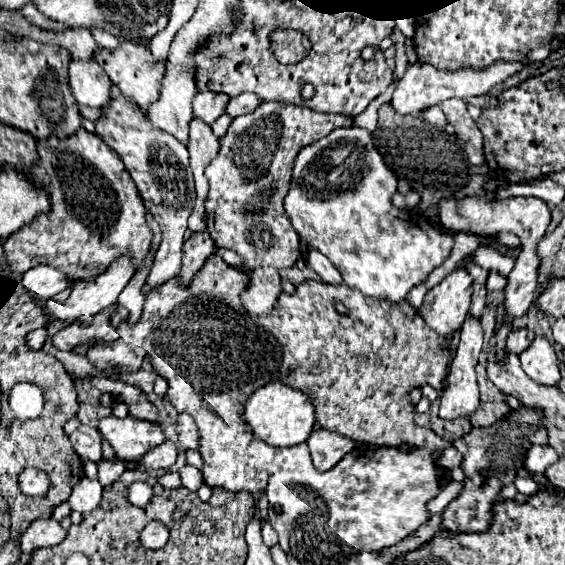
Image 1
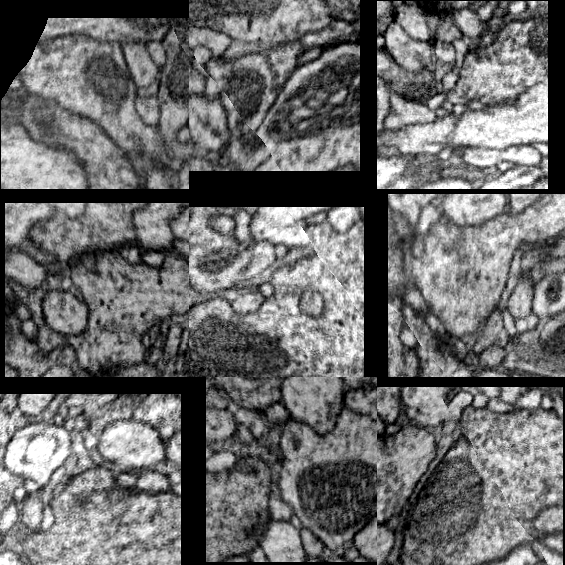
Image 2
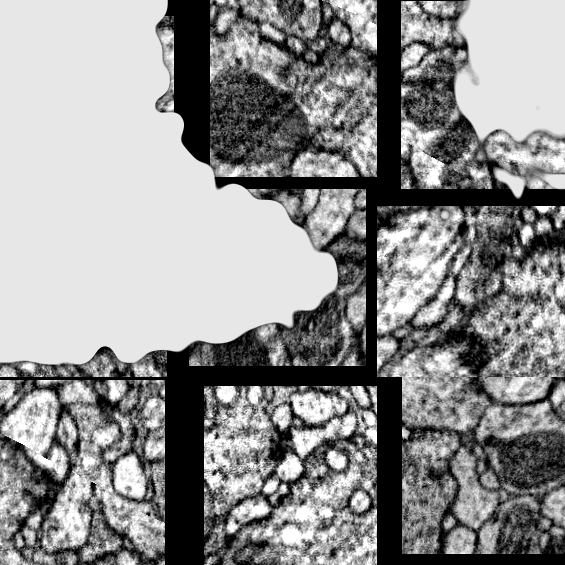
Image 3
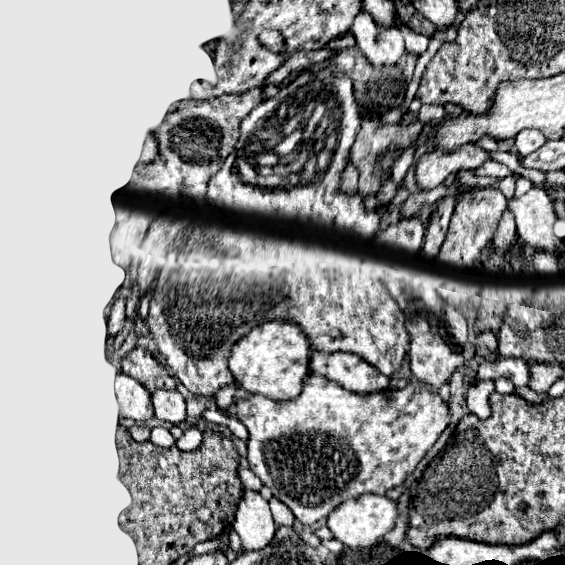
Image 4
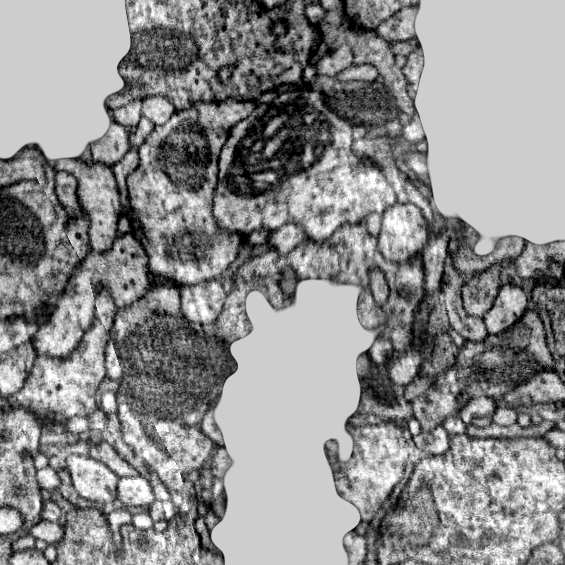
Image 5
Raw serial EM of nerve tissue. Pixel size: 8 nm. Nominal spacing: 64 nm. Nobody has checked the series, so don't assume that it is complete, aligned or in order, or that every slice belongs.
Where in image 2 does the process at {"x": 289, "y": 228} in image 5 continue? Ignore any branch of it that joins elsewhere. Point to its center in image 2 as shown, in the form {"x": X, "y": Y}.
{"x": 344, "y": 215}

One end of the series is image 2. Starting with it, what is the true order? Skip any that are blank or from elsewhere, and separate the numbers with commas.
2, 4, 5, 1, 3

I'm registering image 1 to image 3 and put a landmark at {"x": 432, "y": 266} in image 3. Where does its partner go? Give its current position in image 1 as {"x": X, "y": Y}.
{"x": 402, "y": 500}

